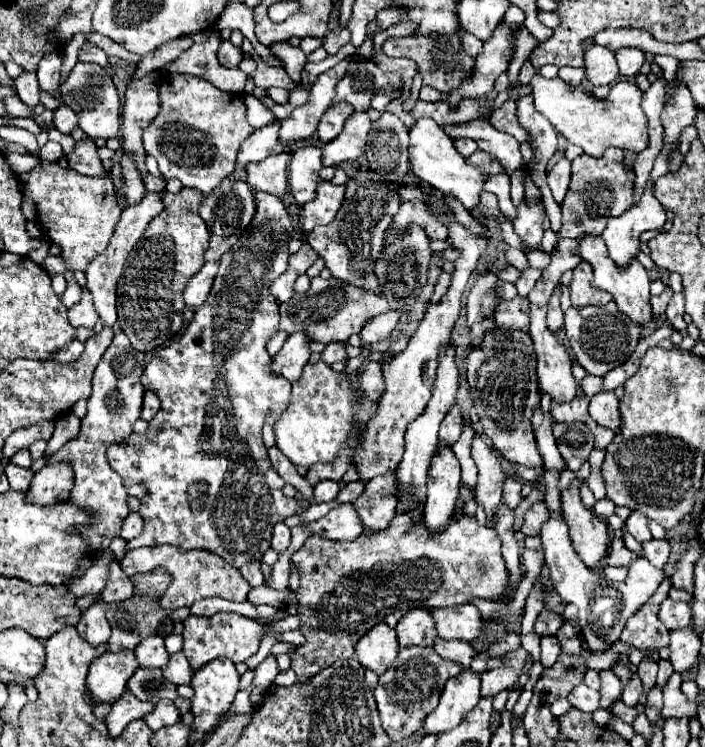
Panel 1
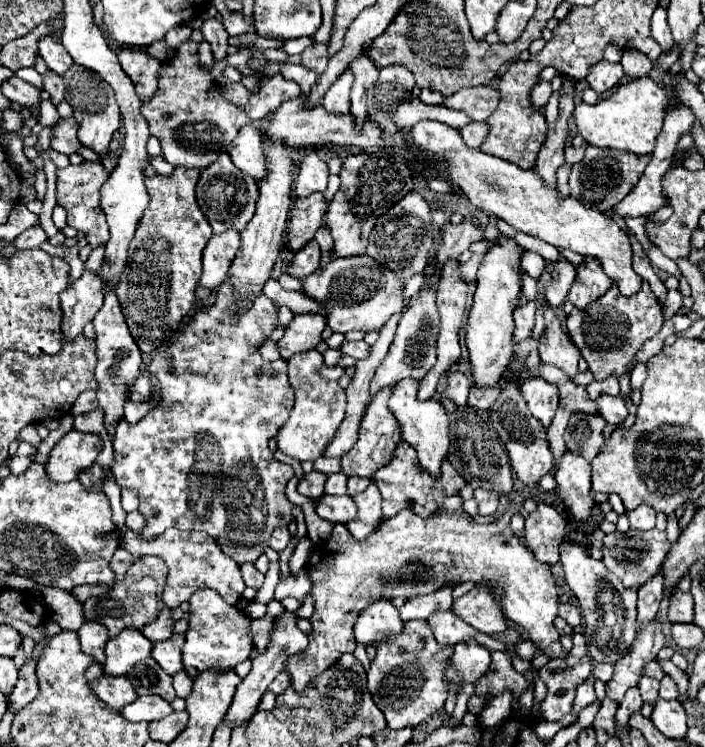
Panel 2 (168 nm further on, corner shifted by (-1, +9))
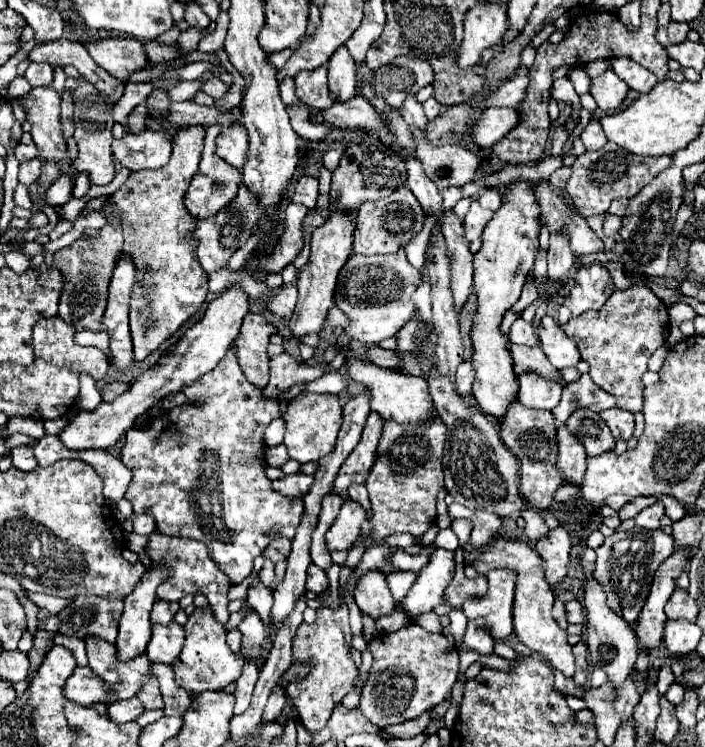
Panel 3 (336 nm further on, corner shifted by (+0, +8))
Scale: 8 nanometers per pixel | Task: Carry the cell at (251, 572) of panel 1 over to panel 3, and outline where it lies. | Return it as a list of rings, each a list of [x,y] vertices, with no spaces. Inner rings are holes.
[[[260,583],[260,585],[252,587],[252,589],[248,589],[246,599],[252,605],[252,609],[260,615],[264,625],[272,627],[272,591]]]

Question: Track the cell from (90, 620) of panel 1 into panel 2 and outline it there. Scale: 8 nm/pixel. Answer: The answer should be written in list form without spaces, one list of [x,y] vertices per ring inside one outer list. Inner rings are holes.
[[[85,620],[77,634],[79,634],[79,638],[81,638],[81,648],[83,648],[87,654],[95,656],[95,660],[97,660],[99,664],[103,664],[103,662],[105,662],[105,642],[109,640],[105,624],[95,622],[95,620]]]

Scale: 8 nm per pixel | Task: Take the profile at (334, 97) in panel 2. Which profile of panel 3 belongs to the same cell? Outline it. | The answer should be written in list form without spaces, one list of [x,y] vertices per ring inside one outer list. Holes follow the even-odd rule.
[[[346,47],[336,49],[328,61],[328,85],[336,101],[348,101],[356,93],[356,63]]]

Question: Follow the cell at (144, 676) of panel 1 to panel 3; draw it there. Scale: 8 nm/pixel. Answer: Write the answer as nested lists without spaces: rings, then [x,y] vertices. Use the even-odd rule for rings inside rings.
[[[150,675],[150,679],[146,681],[144,689],[140,689],[138,699],[144,703],[144,709],[146,709],[146,711],[162,709],[164,701],[162,701],[162,693],[160,693],[160,687],[156,685],[156,677],[154,677],[154,675]]]

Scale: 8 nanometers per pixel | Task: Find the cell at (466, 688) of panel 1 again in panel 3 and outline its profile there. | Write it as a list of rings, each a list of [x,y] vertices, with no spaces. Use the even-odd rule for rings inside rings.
[[[484,619],[468,621],[466,635],[464,635],[464,645],[466,645],[468,649],[478,651],[478,653],[486,653],[486,655],[490,655],[490,653],[492,653],[494,639],[492,639],[492,635],[490,635],[490,633],[488,633],[488,629],[486,629]]]

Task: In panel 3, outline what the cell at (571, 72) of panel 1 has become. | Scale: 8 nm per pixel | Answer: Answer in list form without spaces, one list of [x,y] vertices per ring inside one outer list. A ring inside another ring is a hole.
[[[558,125],[554,131],[552,131],[552,155],[560,155],[562,153],[562,147],[568,139],[568,129],[566,125]]]

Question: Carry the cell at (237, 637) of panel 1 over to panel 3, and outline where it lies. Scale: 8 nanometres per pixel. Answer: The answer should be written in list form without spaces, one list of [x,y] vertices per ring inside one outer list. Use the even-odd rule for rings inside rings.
[[[196,609],[184,625],[184,633],[184,647],[172,663],[174,677],[182,689],[196,695],[208,689],[222,689],[240,677],[244,657],[240,657],[240,653],[230,651],[230,647],[226,645],[226,629],[212,617],[210,609]]]

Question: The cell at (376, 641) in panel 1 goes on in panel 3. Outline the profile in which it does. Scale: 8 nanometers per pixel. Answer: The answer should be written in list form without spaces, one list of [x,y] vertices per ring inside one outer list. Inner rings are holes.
[[[372,569],[358,577],[354,587],[354,599],[360,611],[370,615],[374,621],[394,611],[394,597],[386,585],[386,573],[380,569]]]

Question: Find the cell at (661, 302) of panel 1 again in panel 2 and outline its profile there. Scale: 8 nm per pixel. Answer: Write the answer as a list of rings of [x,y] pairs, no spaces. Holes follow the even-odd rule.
[[[645,280],[641,290],[631,298],[621,296],[617,286],[613,284],[609,292],[605,292],[593,304],[589,304],[587,308],[573,308],[567,316],[567,332],[573,338],[575,346],[581,350],[581,356],[587,360],[589,370],[595,374],[595,380],[601,380],[609,374],[625,374],[643,342],[653,338],[661,330],[661,326],[661,302],[655,298]]]

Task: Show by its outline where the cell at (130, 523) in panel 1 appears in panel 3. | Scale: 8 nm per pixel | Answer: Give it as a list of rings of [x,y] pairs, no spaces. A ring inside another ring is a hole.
[[[134,515],[134,533],[140,535],[156,533],[156,521],[152,521],[152,517],[148,515]]]

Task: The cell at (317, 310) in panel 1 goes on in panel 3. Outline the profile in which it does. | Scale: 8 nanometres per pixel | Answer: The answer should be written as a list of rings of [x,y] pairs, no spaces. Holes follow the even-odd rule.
[[[398,249],[398,255],[350,255],[340,271],[334,297],[336,305],[352,319],[352,325],[346,329],[346,333],[352,339],[374,345],[394,337],[414,315],[412,293],[422,283],[420,279],[422,273],[408,263],[404,249]]]

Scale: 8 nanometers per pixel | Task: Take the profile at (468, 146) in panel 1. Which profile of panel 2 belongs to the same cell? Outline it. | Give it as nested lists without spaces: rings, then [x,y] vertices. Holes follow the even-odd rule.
[[[473,122],[473,124],[467,124],[465,128],[461,128],[459,134],[463,136],[463,140],[469,148],[479,148],[487,136],[487,130],[489,130],[487,122]]]

